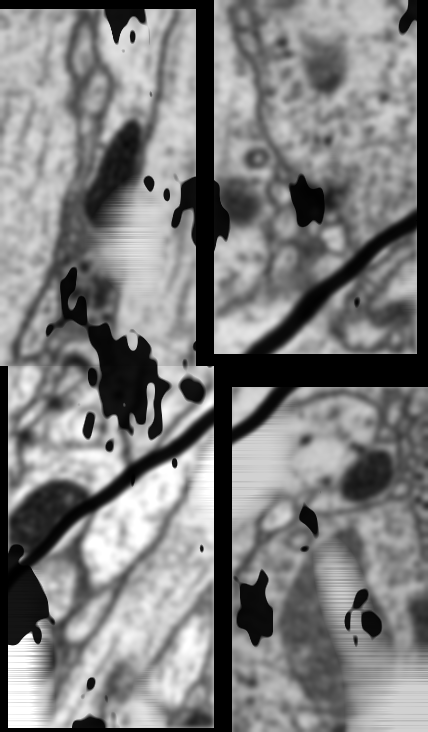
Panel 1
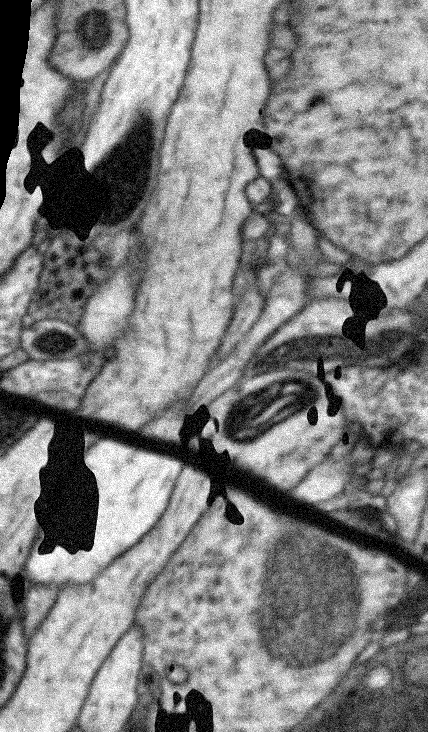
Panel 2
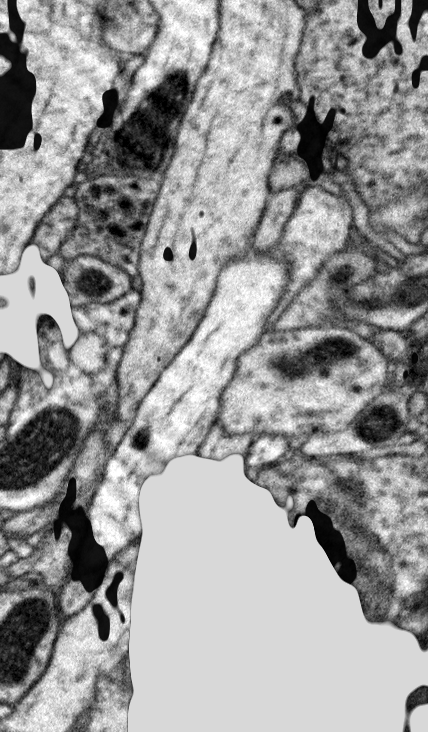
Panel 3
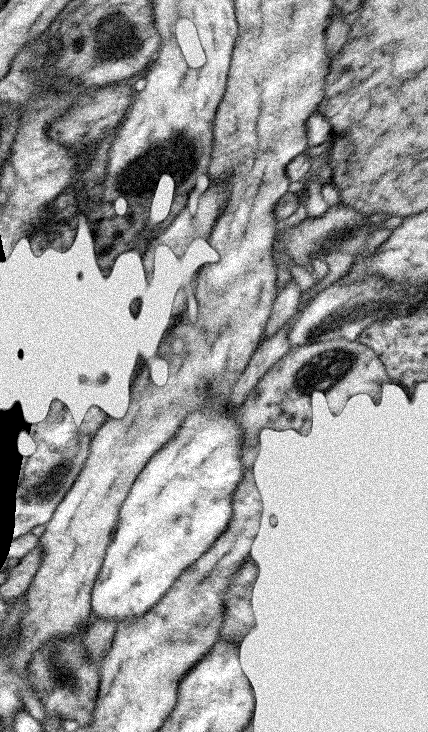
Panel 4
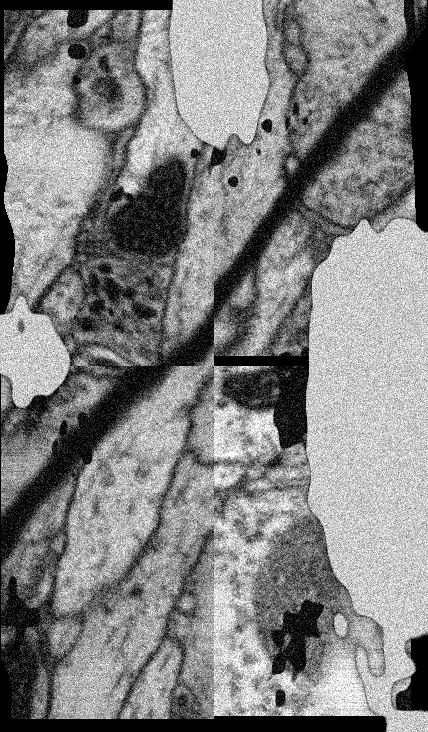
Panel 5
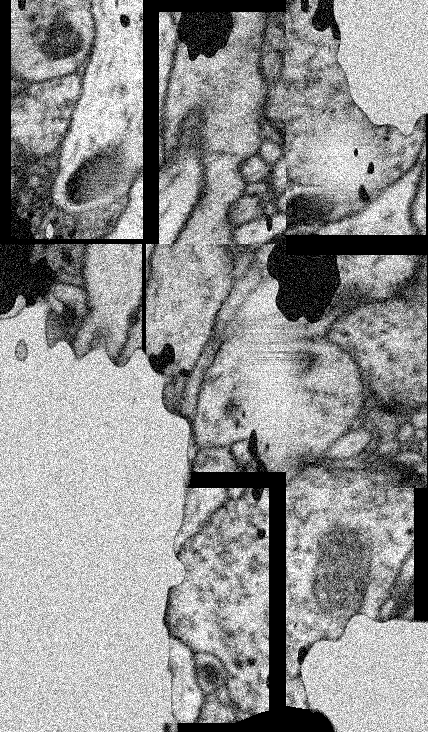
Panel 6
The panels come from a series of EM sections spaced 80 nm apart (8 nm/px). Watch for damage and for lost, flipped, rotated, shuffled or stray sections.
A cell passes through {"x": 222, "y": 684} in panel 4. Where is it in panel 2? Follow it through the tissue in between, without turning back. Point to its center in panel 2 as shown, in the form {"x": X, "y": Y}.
{"x": 112, "y": 697}

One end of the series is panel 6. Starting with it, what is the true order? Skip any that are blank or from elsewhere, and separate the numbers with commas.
6, 4, 2, 5, 3, 1

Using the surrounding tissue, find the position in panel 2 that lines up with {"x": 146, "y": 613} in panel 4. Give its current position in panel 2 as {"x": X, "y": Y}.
{"x": 80, "y": 601}

